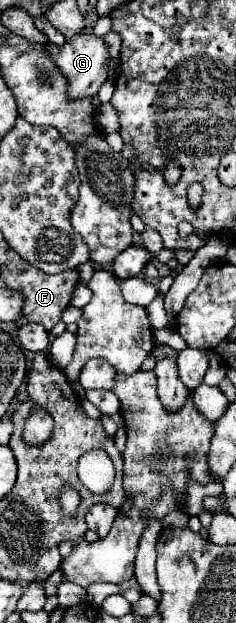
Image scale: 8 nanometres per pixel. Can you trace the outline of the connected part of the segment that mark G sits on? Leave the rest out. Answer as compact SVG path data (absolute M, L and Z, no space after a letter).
M80 33L80 35L72 37L72 39L68 39L62 45L62 49L58 49L56 45L50 45L50 43L46 47L48 47L46 49L48 55L50 57L54 55L52 61L58 65L58 69L62 71L62 75L68 79L68 89L66 89L68 97L70 99L82 99L82 97L92 99L92 97L96 97L98 89L102 87L102 83L108 77L108 59L110 59L110 55L108 55L104 39L96 37L96 35Z

